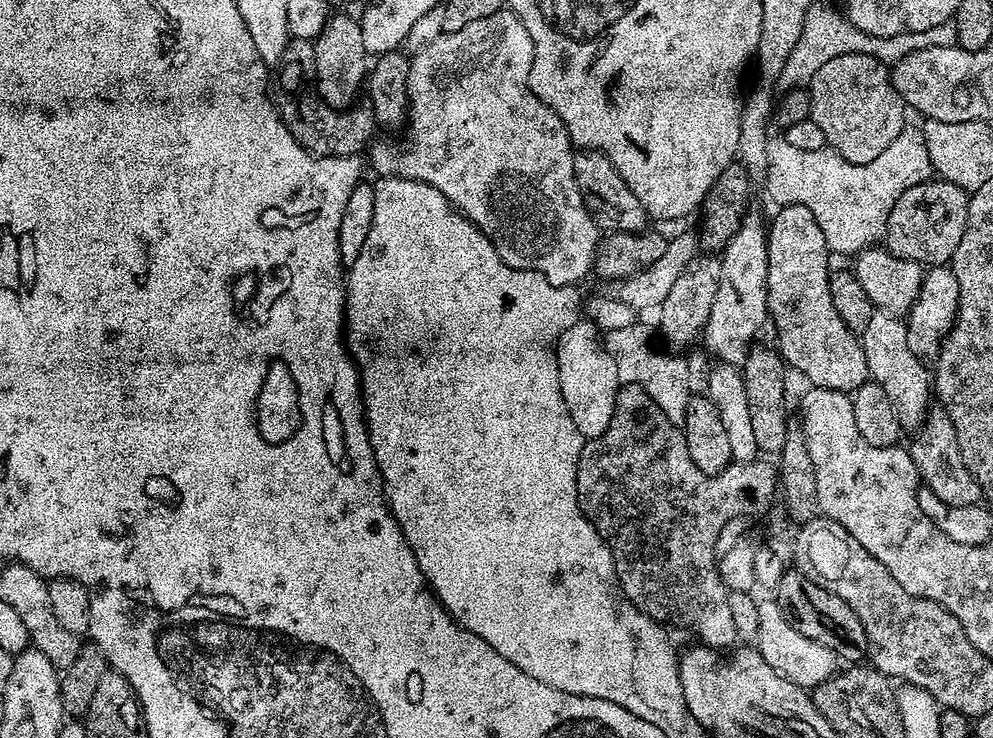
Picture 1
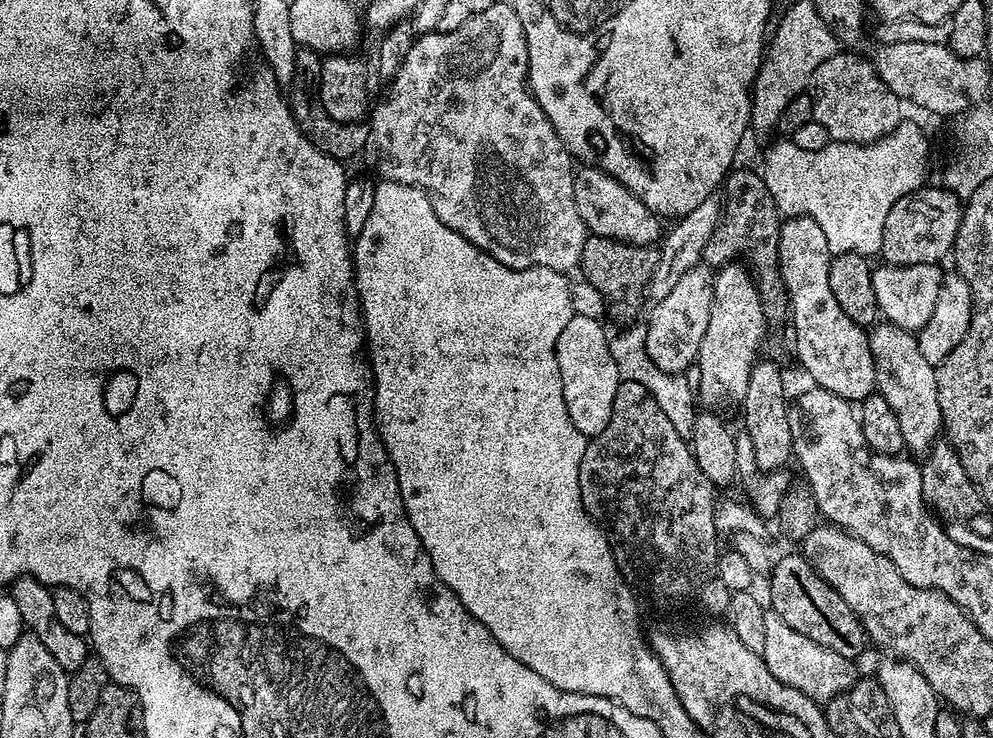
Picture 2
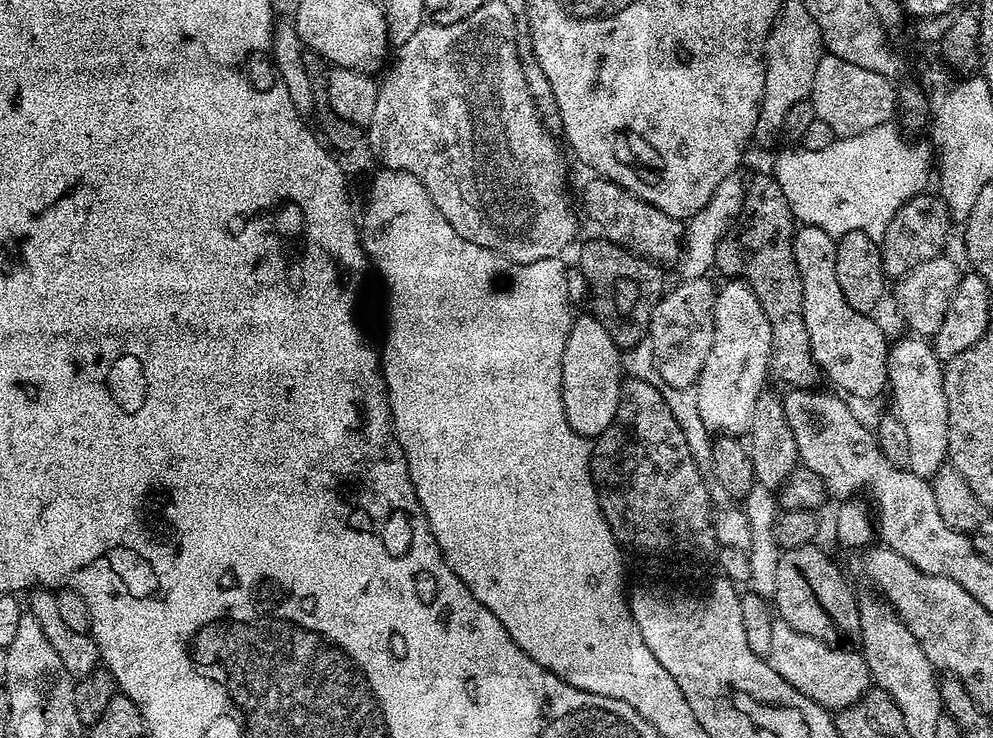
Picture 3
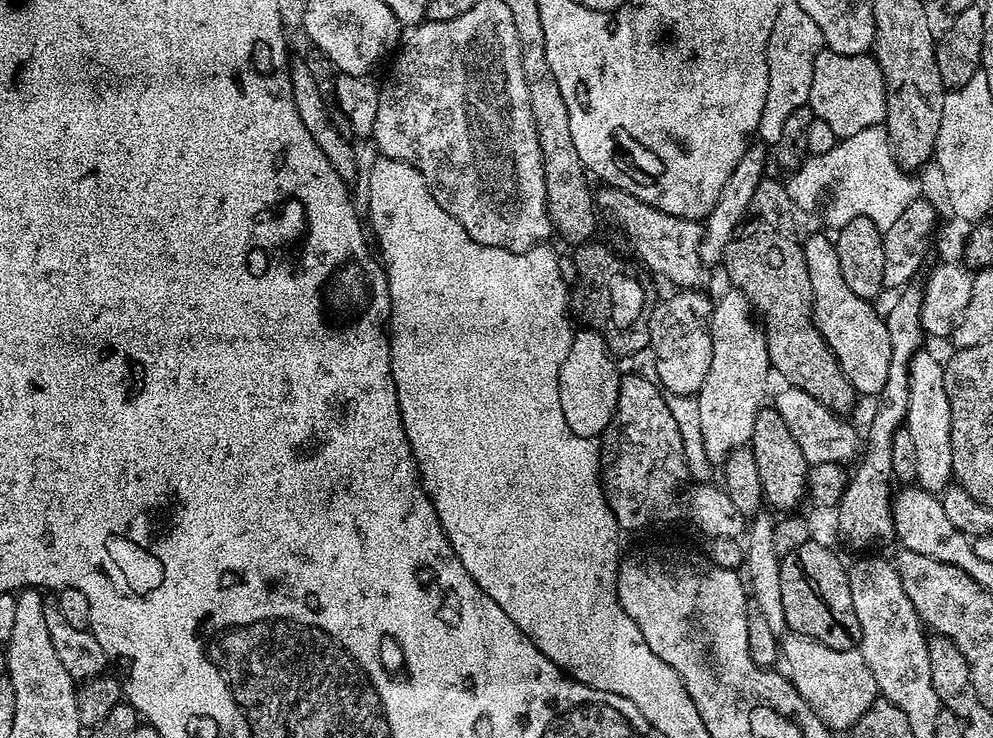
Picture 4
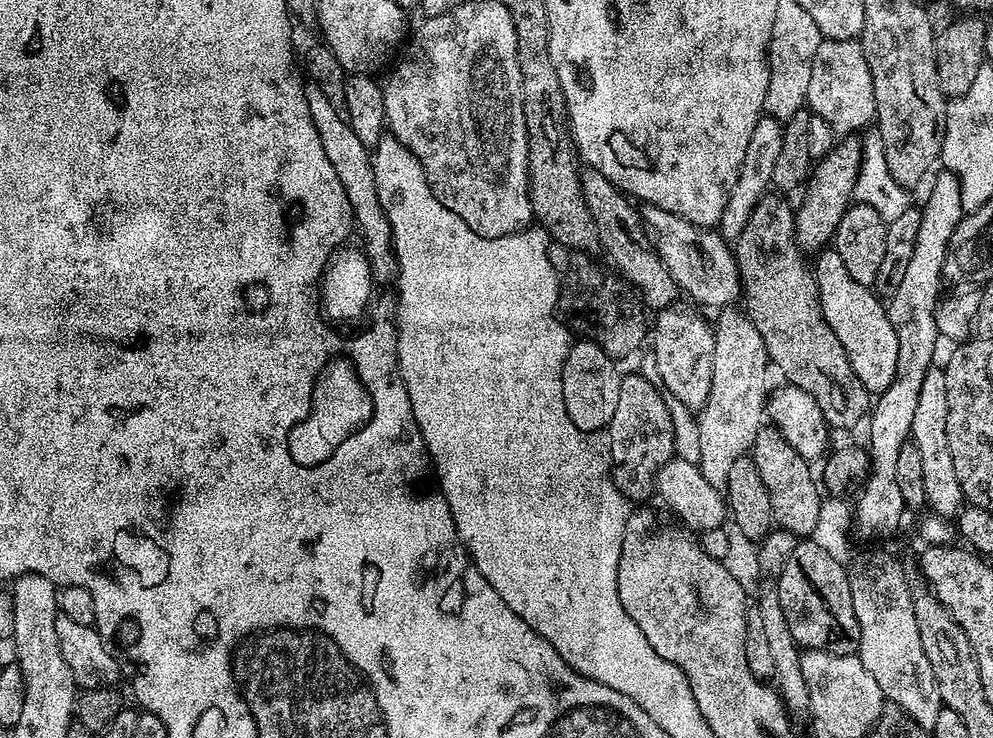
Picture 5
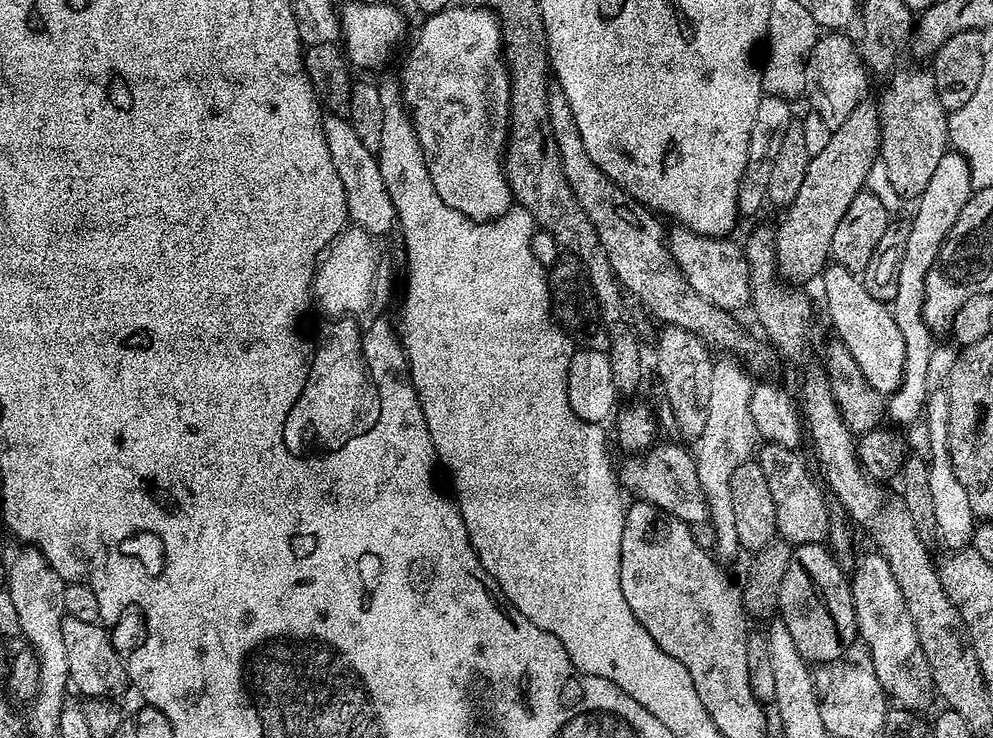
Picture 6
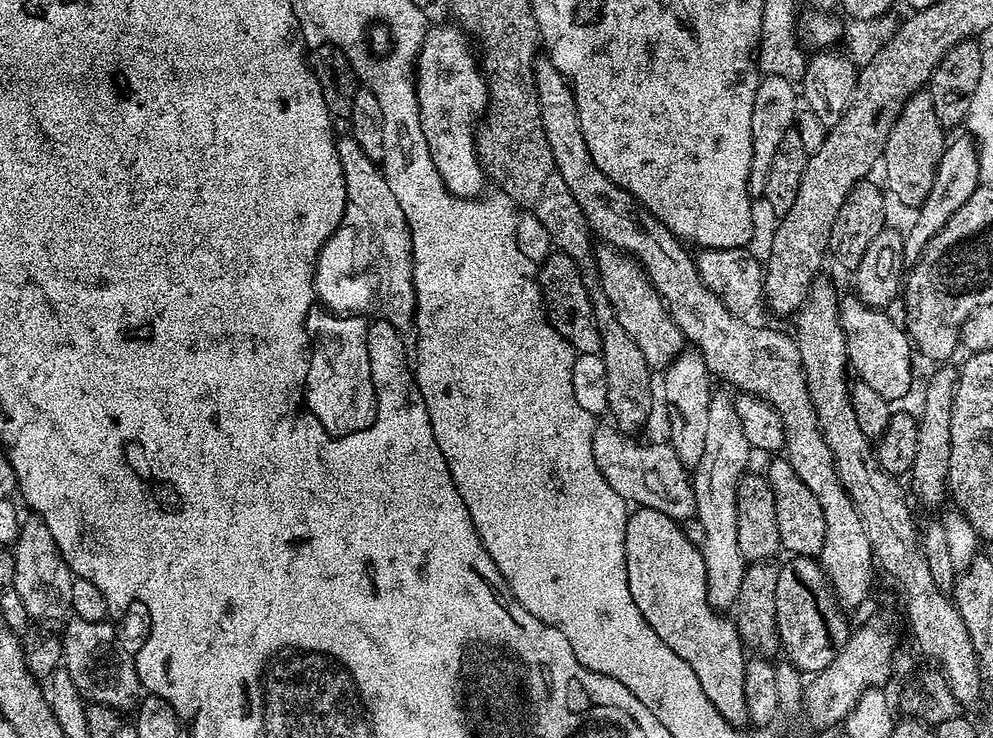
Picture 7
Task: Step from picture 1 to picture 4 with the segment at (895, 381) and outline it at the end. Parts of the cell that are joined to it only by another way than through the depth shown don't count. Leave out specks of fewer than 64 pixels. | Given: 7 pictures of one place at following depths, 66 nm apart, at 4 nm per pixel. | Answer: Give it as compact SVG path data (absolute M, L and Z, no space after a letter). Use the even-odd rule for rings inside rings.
M927 350L917 352L909 363L909 408L906 427L910 430L918 462L915 483L933 494L943 494L953 483L952 463L954 454L950 446L950 402L946 398L944 385L944 364L936 361Z

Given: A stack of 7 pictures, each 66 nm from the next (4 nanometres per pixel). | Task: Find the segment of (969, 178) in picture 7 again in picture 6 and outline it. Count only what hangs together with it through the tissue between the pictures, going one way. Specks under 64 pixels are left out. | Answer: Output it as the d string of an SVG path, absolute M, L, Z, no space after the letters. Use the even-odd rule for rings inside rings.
M948 151L938 162L937 169L934 170L933 177L930 178L929 185L926 186L921 196L917 199L916 212L914 218L909 221L910 235L906 240L906 251L902 256L902 264L899 266L898 293L890 302L892 316L898 325L898 330L902 333L902 340L905 343L905 361L903 362L903 380L899 384L898 390L891 393L886 400L886 416L889 421L894 420L898 424L916 423L923 415L924 406L927 404L930 385L928 376L930 374L930 364L932 362L932 352L934 350L935 335L926 326L924 320L924 300L925 300L925 280L930 267L934 264L934 259L938 256L942 242L947 238L950 230L958 220L962 208L973 194L972 179L970 178L969 163L966 162L959 152Z

